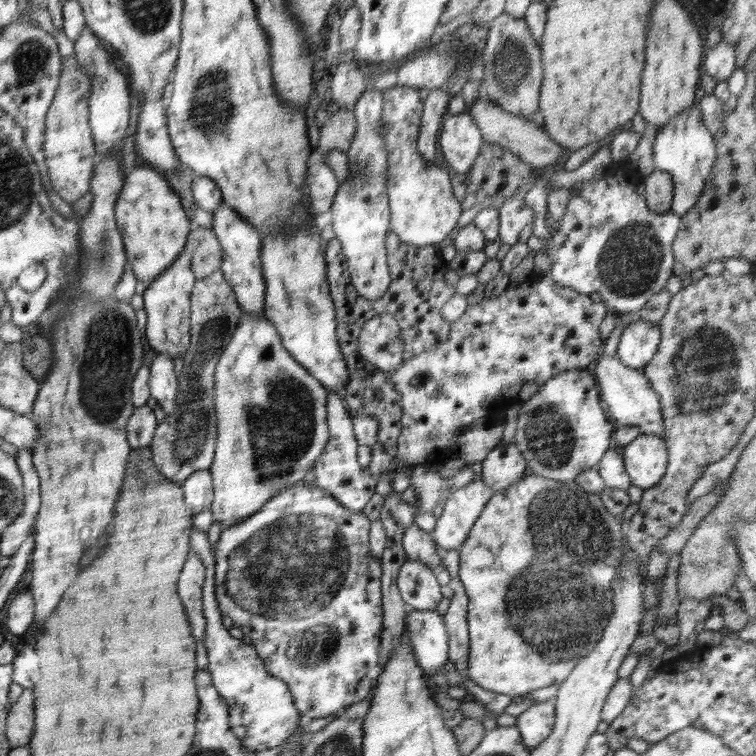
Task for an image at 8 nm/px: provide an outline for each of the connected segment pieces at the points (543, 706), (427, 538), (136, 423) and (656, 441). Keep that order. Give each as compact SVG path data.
M555 700L532 703L528 710L517 716L516 727L524 746L536 748L552 732L555 722Z
M409 524L401 544L407 559L420 560L430 565L432 570L440 570L440 556L438 556L432 534L421 530L414 524Z
M150 406L135 408L128 420L126 433L127 441L132 449L146 448L153 441L158 420Z
M640 434L620 449L631 484L646 490L653 487L666 473L667 446L654 434Z

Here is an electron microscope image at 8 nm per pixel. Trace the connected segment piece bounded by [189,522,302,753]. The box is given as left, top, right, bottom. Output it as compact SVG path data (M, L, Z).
M192 522L189 542L189 550L198 554L198 558L202 558L202 564L205 564L202 592L206 633L203 644L208 654L207 670L210 672L212 684L230 707L228 716L230 729L240 739L242 745L255 753L285 744L286 739L292 735L292 731L302 720L295 707L292 693L283 680L268 674L264 661L257 656L253 644L242 643L240 639L230 635L228 626L222 625L225 618L220 612L214 590L215 554L207 532L196 530Z

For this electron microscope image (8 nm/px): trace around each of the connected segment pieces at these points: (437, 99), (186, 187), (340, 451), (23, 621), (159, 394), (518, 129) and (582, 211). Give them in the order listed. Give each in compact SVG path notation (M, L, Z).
M443 86L430 91L423 102L417 148L426 162L433 162L435 159L438 132L441 131L441 124L444 124L444 119L448 116L449 100L448 88Z
M142 159L137 160L136 165L144 168L152 168L166 178L166 182L170 184L172 191L182 197L180 199L181 205L184 207L186 215L188 215L188 221L192 222L192 213L194 213L194 209L196 209L191 192L192 181L196 178L195 172L181 162L176 171L162 171L162 169L154 167L154 165L150 166L150 163L146 163L142 161Z
M329 392L327 395L327 428L328 444L312 469L316 473L314 486L327 490L342 506L354 512L363 512L375 493L374 489L379 479L358 463L356 448L359 444L354 435L352 414L346 408L342 395L337 392Z
M29 587L12 599L7 611L6 626L12 634L26 638L26 634L33 624L34 615L34 597Z
M158 354L154 358L150 367L149 390L165 413L172 414L178 409L178 380L170 356Z
M483 96L476 98L471 105L471 109L467 109L466 112L470 113L472 120L480 129L484 143L496 143L504 149L512 151L535 169L546 167L551 163L563 162L574 151L554 142L543 129L537 128L532 120L504 111L498 103L492 103Z
M637 172L624 178L576 182L564 215L547 240L552 280L585 295L599 292L607 310L619 314L639 311L673 275L672 242L683 217L650 211L644 181Z

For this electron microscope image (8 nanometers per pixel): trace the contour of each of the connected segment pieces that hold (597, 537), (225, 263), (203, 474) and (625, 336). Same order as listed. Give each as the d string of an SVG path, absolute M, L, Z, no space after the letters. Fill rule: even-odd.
M538 475L524 476L522 480L495 491L494 496L488 500L484 510L472 526L467 541L459 548L459 579L464 585L467 606L467 626L469 630L470 652L468 657L467 674L478 686L491 690L496 694L507 694L511 697L520 697L538 688L550 686L566 680L580 659L592 652L596 642L602 638L602 632L608 624L608 619L614 610L614 589L612 584L618 577L618 566L624 556L624 529L622 520L606 510L601 495L586 492L576 481L557 481Z
M223 200L212 214L214 218L212 229L218 237L222 250L221 269L224 279L236 293L236 301L238 301L242 312L263 315L266 282L262 272L262 262L260 262L262 236L244 215L238 215Z
M209 469L192 474L181 483L184 502L194 516L208 509L214 498L212 474Z
M642 320L630 323L622 331L616 356L627 367L642 370L656 354L660 340L658 323Z

